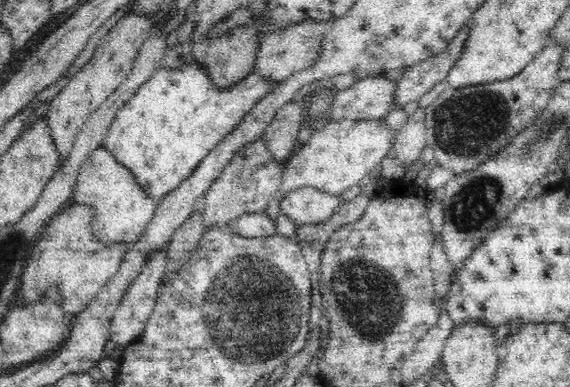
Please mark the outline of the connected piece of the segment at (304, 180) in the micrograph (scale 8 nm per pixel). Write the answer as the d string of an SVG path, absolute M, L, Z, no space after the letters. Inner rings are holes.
M344 118L329 122L314 130L306 144L297 145L294 154L283 163L282 191L288 193L314 187L330 195L340 196L368 177L377 165L381 165L396 141L397 133L392 133L388 125L378 120L354 121Z

